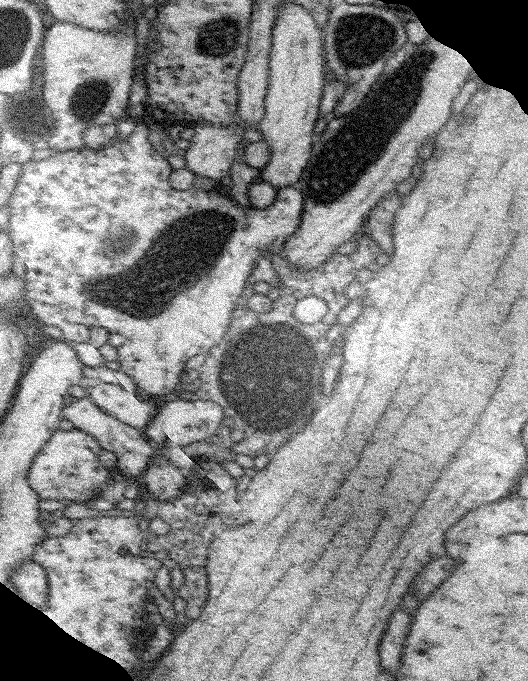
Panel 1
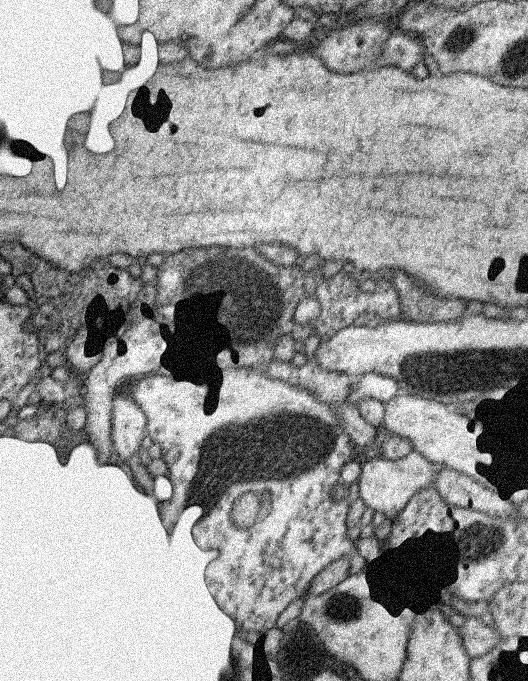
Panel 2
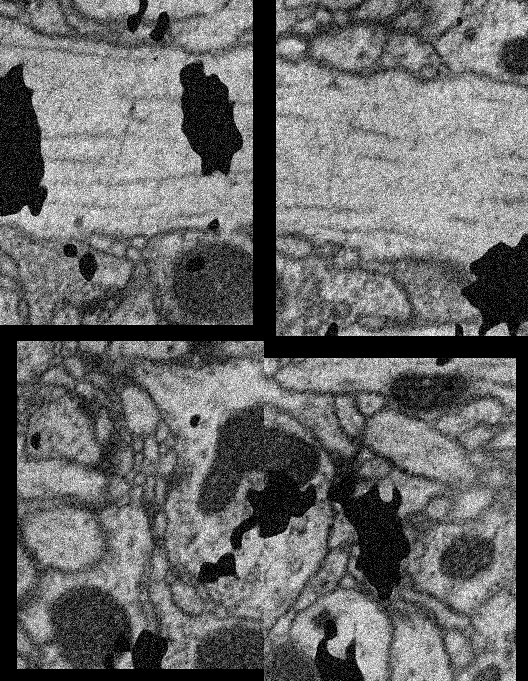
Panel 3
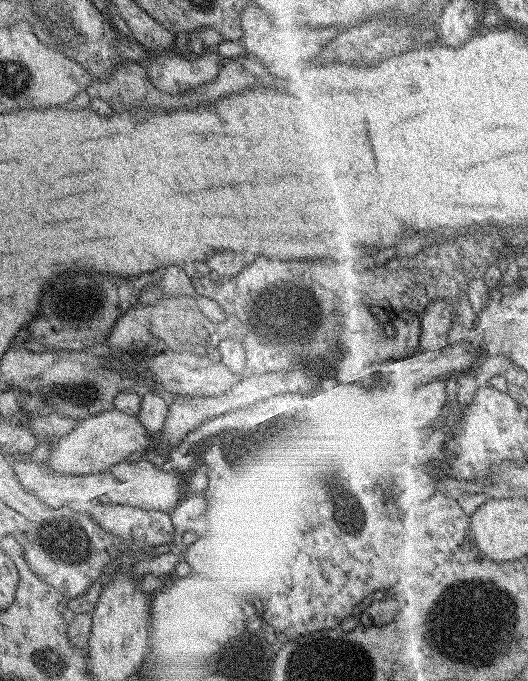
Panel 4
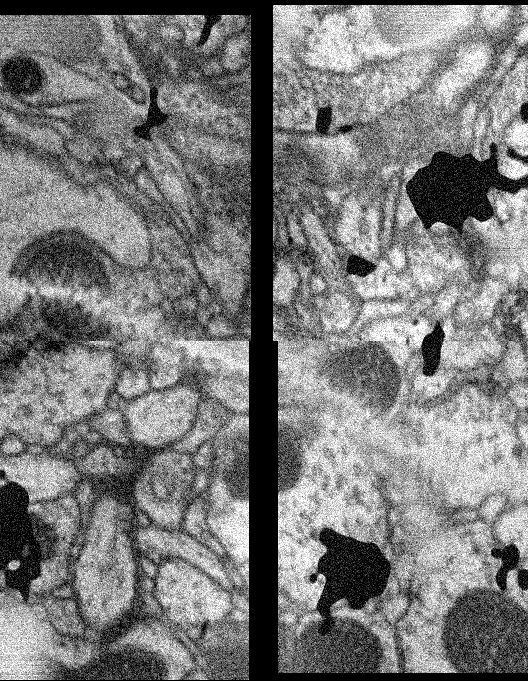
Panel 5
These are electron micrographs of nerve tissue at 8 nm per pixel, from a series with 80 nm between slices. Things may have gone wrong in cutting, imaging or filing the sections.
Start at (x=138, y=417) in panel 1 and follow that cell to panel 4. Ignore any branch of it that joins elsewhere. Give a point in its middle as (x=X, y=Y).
(x=426, y=404)

